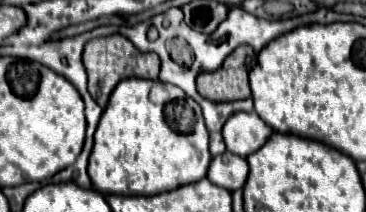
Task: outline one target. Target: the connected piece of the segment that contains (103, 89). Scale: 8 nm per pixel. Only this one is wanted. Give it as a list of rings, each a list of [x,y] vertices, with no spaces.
[[[114,34],[108,38],[98,38],[98,40],[90,40],[84,48],[84,66],[88,72],[88,92],[94,98],[94,102],[98,102],[100,108],[106,108],[108,98],[114,90],[114,86],[120,80],[126,78],[144,78],[144,80],[158,80],[158,72],[160,72],[160,58],[152,52],[142,54],[140,50],[134,48],[134,44],[124,38],[122,34]]]

